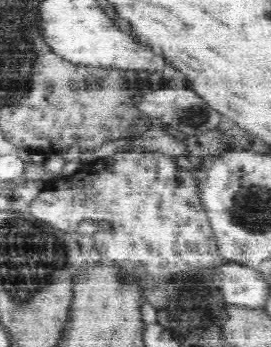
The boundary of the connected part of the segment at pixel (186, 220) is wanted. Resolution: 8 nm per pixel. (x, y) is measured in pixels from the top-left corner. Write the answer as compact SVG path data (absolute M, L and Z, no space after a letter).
M122 149L121 151L113 152L111 155L107 154L102 158L97 158L94 161L88 161L82 164L82 168L73 176L61 177L55 176L49 180L48 186L42 189L30 204L27 204L27 211L36 216L40 220L44 220L56 228L60 228L64 231L75 231L79 222L84 220L91 220L96 223L96 248L100 254L104 256L110 256L116 264L124 266L126 272L130 276L140 276L142 282L150 282L150 286L156 286L165 283L174 275L178 275L184 271L190 271L198 267L208 267L218 269L224 266L228 260L221 253L220 244L218 244L217 233L214 232L212 225L210 224L210 217L206 212L205 205L202 204L202 187L200 178L194 169L183 168L176 158L179 156L170 155L164 153L164 151L152 151L150 149Z

